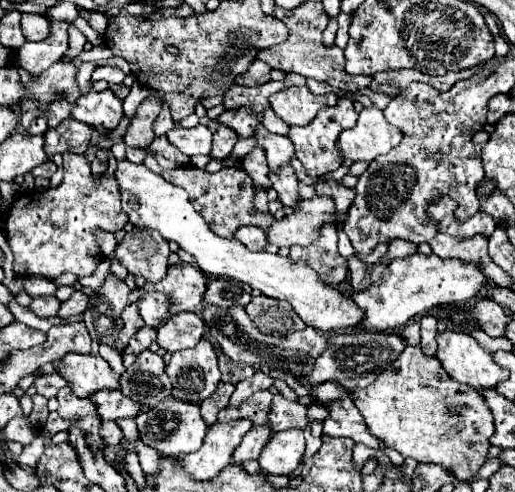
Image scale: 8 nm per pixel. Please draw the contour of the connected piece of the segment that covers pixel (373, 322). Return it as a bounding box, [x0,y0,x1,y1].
[351,253,487,331]

